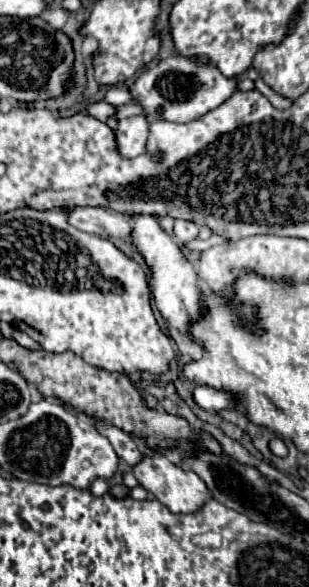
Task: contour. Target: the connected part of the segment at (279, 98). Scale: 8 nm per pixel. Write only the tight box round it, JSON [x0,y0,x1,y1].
[255,81,293,109]

